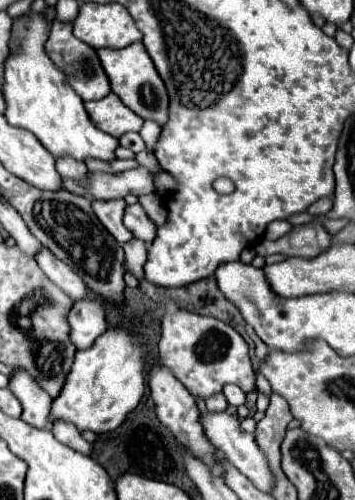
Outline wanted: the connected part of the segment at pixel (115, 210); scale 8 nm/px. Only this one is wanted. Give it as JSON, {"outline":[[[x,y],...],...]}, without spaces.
{"outline":[[[112,199],[112,201],[94,201],[92,209],[98,215],[100,223],[108,229],[108,233],[120,243],[128,243],[132,239],[132,233],[124,227],[122,215],[124,215],[124,199]]]}

